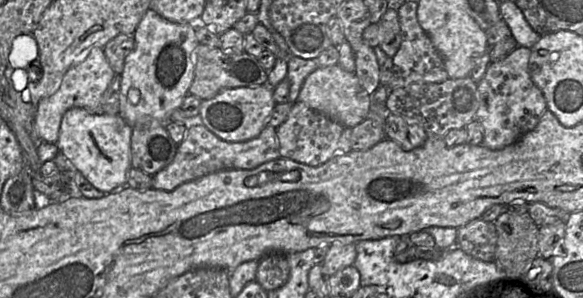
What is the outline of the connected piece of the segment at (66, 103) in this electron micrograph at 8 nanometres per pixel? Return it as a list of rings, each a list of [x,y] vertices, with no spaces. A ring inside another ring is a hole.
[[[98,46],[91,47],[85,55],[71,64],[57,90],[39,101],[34,117],[36,136],[41,141],[56,143],[62,117],[71,108],[83,108],[90,113],[102,113],[103,95],[115,76],[104,49]]]

